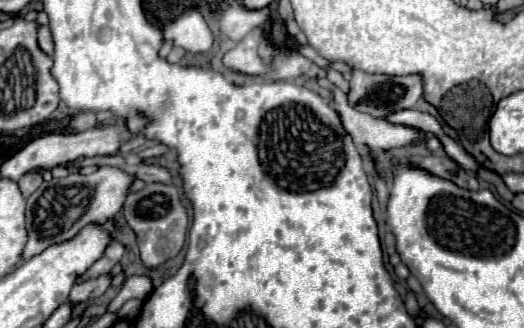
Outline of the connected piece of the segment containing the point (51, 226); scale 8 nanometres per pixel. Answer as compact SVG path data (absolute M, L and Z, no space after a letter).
M98 167L90 175L70 173L62 179L44 181L30 197L26 205L26 229L28 243L24 247L22 257L30 259L36 253L42 253L46 247L54 243L62 243L72 239L86 223L104 223L112 219L124 205L126 195L130 193L130 185L134 175L126 173L120 167Z

